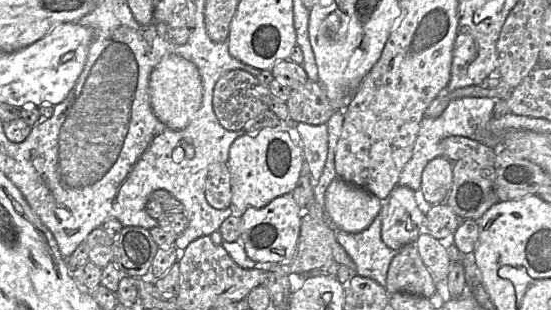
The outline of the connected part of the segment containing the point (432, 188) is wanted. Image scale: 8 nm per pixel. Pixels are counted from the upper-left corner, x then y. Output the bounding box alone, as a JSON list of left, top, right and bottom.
[420,156,453,205]

